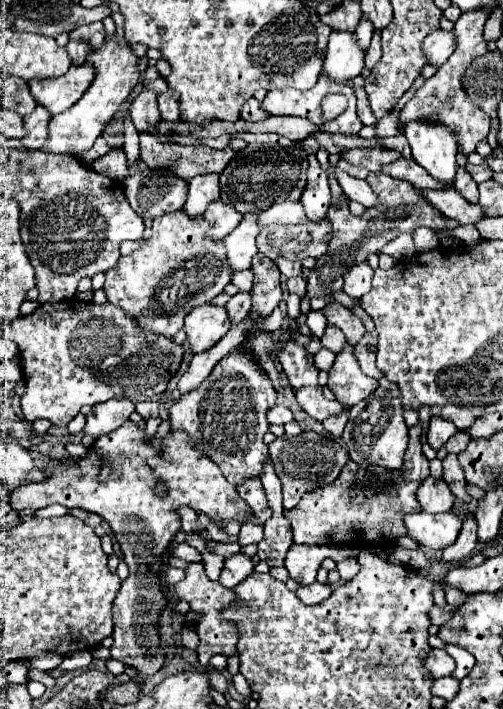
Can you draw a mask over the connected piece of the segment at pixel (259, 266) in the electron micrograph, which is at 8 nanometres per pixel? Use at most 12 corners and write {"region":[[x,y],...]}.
{"region":[[264,253],[252,259],[252,311],[282,301],[280,271]]}

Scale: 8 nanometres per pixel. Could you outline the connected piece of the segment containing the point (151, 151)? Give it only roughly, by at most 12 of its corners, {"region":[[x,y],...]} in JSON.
{"region":[[140,133],[150,169],[190,181],[220,173],[234,157],[206,145],[168,145]]}

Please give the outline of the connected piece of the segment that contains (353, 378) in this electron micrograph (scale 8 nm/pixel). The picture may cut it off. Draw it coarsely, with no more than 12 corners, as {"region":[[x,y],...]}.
{"region":[[344,345],[328,369],[330,391],[346,407],[370,397],[376,379]]}

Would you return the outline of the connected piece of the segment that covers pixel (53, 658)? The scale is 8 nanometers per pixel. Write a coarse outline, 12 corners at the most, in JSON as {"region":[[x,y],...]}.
{"region":[[42,655],[22,659],[34,669],[50,671],[62,663],[60,655]]}

